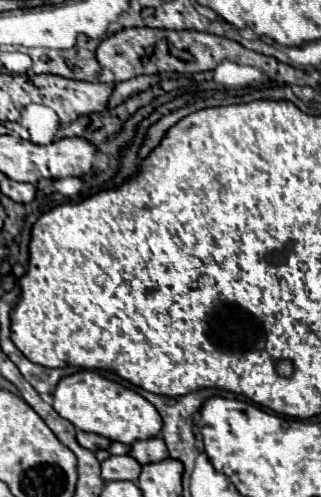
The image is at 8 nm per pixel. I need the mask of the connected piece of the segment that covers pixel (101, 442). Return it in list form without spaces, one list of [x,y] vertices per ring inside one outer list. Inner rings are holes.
[[[78,432],[78,442],[80,442],[80,446],[84,446],[84,448],[88,448],[88,450],[92,450],[92,452],[96,452],[98,448],[108,448],[112,442],[108,440],[108,438],[104,438],[104,436],[96,436],[96,434],[90,434],[90,432]]]

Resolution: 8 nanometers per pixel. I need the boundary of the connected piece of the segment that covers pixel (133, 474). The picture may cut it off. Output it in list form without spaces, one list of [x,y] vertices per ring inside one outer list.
[[[128,454],[110,456],[102,462],[102,478],[104,480],[138,480],[142,466]]]

